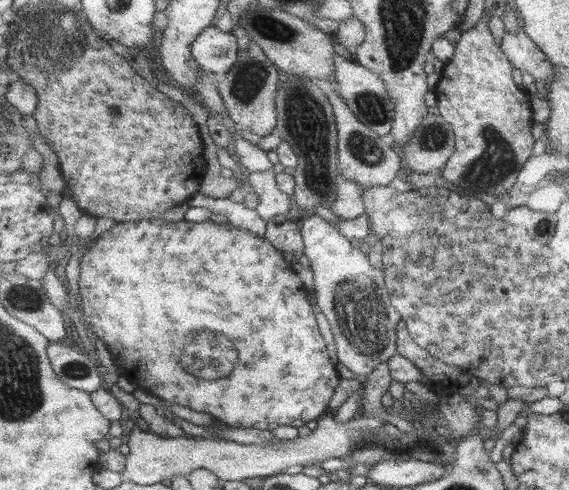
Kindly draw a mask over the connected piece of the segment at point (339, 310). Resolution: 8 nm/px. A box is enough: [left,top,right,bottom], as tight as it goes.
[300,214,403,376]

